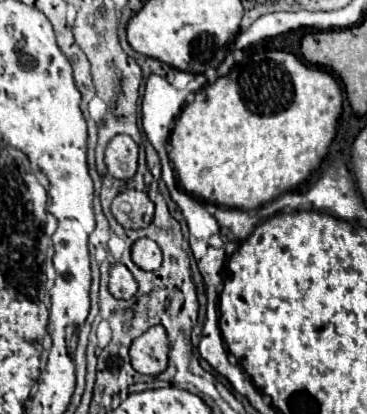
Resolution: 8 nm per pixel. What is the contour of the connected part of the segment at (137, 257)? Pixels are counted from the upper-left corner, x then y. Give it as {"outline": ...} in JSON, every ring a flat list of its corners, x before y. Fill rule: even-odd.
{"outline":[[140,238,132,244,132,262,142,270,158,270,162,264,162,250,150,238]]}

